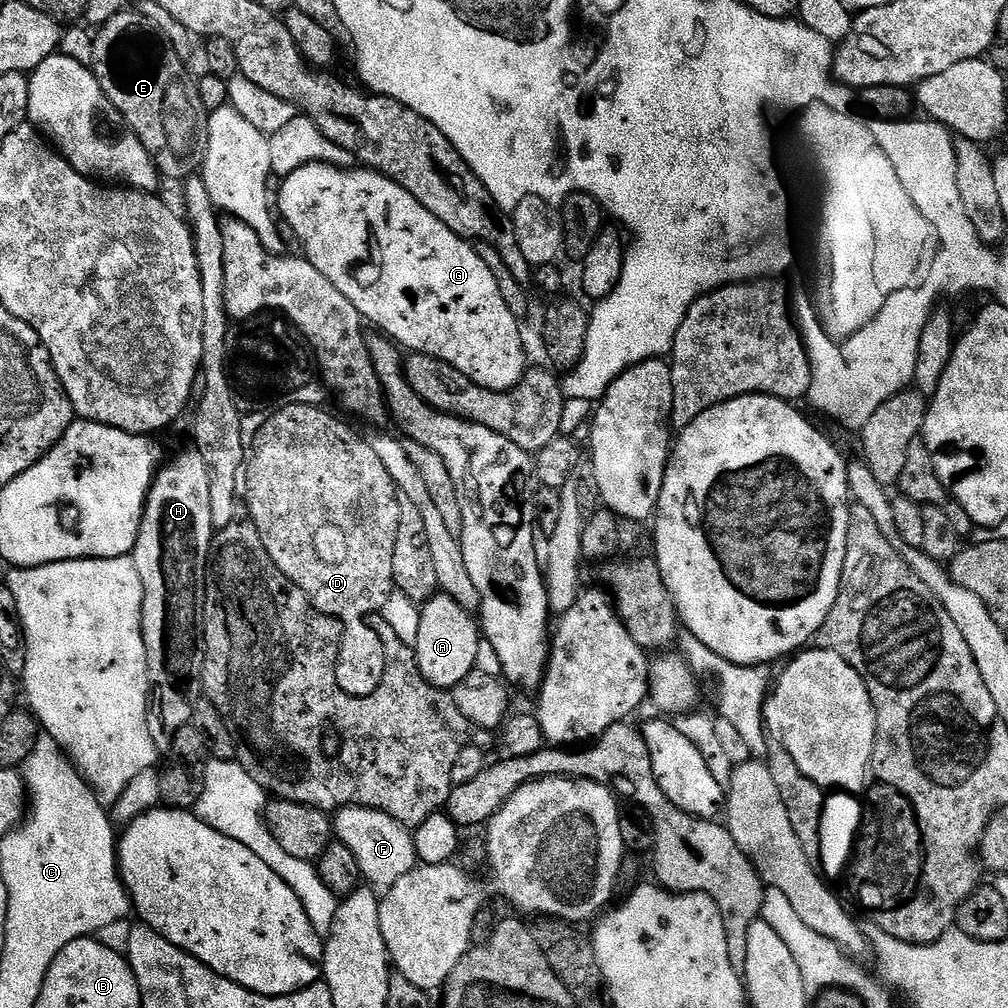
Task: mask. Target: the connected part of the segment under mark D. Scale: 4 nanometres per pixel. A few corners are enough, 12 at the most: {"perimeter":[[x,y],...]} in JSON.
{"perimeter":[[288,404],[242,500],[322,614],[396,587],[396,483],[348,424]]}

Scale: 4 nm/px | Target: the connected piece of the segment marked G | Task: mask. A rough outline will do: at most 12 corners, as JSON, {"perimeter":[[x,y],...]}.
{"perimeter":[[363,166],[283,177],[306,259],[401,349],[526,371],[490,267]]}

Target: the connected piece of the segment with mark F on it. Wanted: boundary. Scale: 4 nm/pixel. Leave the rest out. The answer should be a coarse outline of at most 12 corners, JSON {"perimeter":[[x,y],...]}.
{"perimeter":[[341,807],[334,836],[361,877],[391,888],[418,867],[412,832],[390,814]]}

